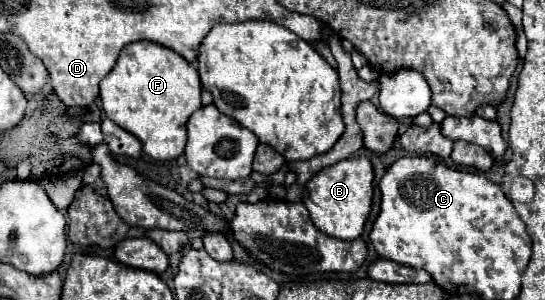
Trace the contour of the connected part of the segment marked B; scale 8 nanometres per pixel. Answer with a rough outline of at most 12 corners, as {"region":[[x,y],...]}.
{"region":[[352,156],[314,174],[302,202],[334,238],[362,234],[372,164]]}

